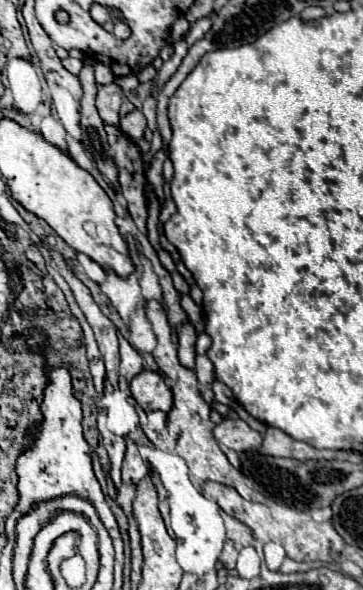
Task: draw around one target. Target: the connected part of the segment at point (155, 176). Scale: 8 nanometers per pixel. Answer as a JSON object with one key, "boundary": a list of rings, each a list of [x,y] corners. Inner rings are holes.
{"boundary":[[[162,148],[162,150],[158,150],[158,152],[156,152],[154,162],[152,162],[152,164],[150,164],[150,168],[146,170],[148,182],[154,186],[154,190],[156,190],[156,194],[158,194],[158,200],[160,200],[160,202],[164,200],[164,194],[162,194],[162,184],[164,184],[164,180],[162,180],[162,164],[164,164],[164,160],[166,160],[166,158],[164,148]]]}

